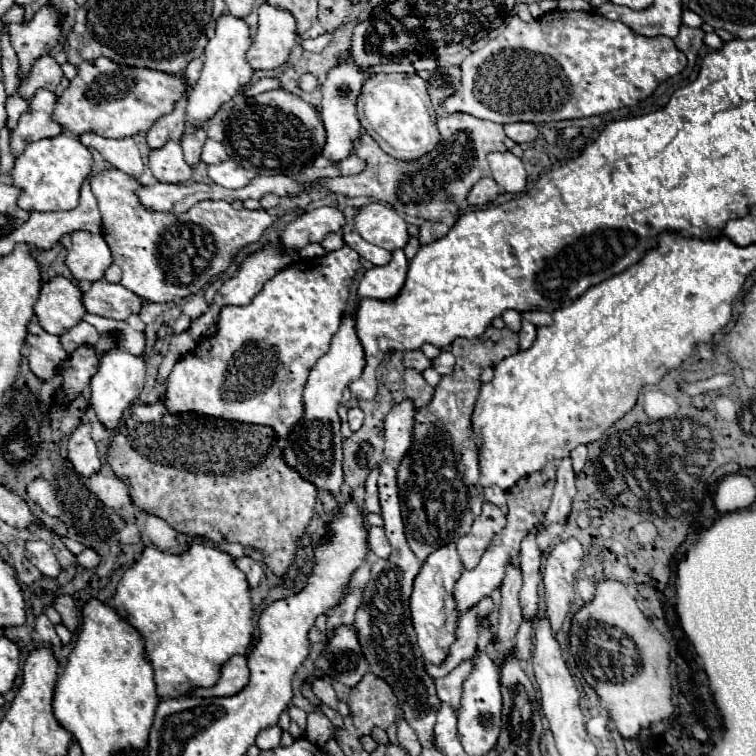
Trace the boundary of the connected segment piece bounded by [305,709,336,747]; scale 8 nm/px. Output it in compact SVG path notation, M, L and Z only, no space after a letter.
M319 709L313 711L309 715L309 723L307 723L307 731L305 731L305 739L323 747L327 743L327 739L335 738L336 728L332 723L319 721Z

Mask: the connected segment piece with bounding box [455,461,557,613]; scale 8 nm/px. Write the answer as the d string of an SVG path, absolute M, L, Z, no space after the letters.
M547 463L545 469L541 473L535 473L535 475L529 475L527 479L521 479L511 491L507 491L507 507L509 507L509 513L507 513L507 527L495 535L495 539L491 541L491 547L485 551L483 559L479 561L479 565L471 571L463 571L461 579L457 581L455 585L455 601L457 601L457 607L461 613L469 611L471 607L475 607L483 597L489 597L493 589L497 589L505 577L505 565L515 565L519 567L519 547L521 547L521 541L525 539L525 535L533 529L539 529L543 525L543 517L545 517L545 511L551 503L551 497L553 497L553 487L555 487L555 473L557 473L557 467L555 463Z

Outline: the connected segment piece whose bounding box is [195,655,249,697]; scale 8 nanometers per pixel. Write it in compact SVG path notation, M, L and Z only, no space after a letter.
M235 655L223 665L219 683L215 687L211 687L211 689L197 689L195 695L203 695L203 697L231 697L231 695L237 695L247 683L249 683L247 655Z

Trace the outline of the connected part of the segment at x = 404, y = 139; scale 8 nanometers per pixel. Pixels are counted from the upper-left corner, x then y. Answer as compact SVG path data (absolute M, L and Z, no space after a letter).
M377 73L365 81L357 99L357 115L363 129L383 147L385 153L401 161L413 161L433 151L439 143L435 111L429 101L427 83L419 75Z

